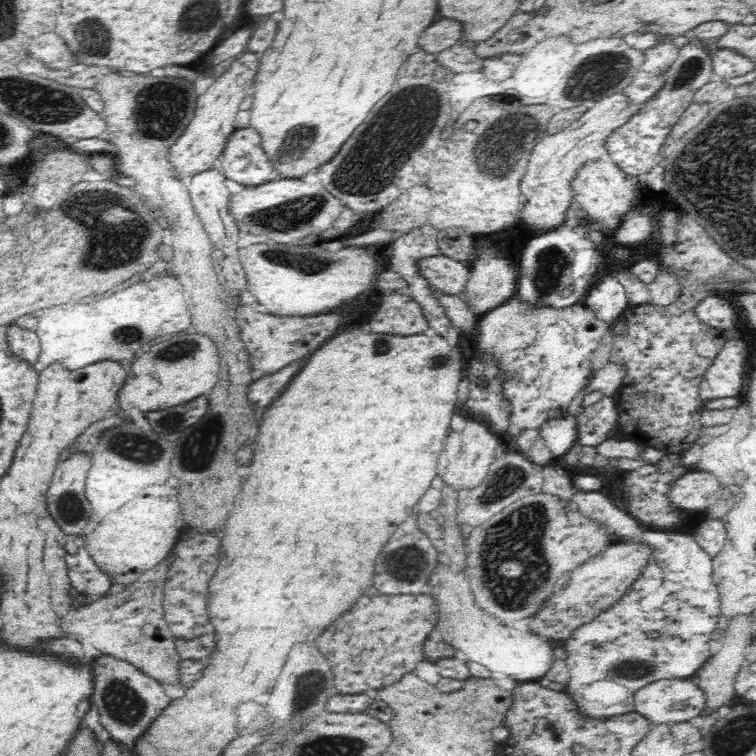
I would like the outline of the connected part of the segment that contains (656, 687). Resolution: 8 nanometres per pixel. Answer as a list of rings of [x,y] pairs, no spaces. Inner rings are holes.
[[[664,679],[652,682],[643,688],[640,688],[639,692],[633,695],[634,697],[634,711],[639,712],[642,716],[645,716],[651,723],[655,724],[673,724],[680,722],[694,721],[697,716],[702,716],[706,707],[706,695],[704,691],[691,679]]]

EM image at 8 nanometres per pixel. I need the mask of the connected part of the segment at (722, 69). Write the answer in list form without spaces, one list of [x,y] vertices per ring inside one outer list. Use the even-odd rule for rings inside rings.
[[[713,43],[710,44],[709,50],[715,78],[724,79],[727,82],[755,70],[754,60],[738,54],[735,50],[717,48]]]

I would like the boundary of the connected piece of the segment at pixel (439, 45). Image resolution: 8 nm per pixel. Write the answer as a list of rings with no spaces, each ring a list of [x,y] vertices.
[[[453,18],[440,20],[426,28],[418,40],[418,46],[426,52],[442,52],[451,46],[461,43],[463,36],[462,22]]]

